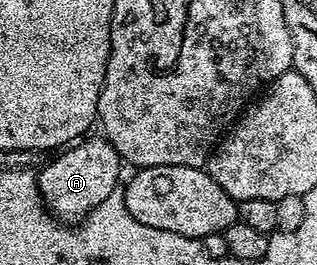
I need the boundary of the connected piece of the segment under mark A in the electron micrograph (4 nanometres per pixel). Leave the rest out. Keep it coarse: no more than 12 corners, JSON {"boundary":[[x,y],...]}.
{"boundary":[[103,137],[81,138],[38,171],[44,206],[76,225],[121,182]]}

